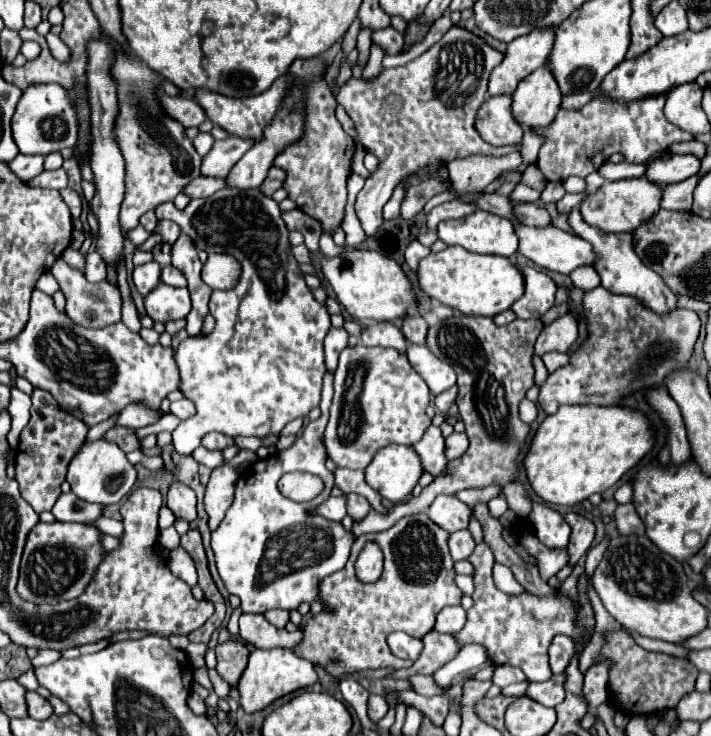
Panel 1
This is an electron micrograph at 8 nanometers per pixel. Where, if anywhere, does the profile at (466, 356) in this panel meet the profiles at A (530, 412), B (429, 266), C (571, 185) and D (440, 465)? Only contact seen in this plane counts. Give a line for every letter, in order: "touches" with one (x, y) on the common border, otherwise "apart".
A: touches (519, 415)
B: touches (474, 315)
C: apart
D: touches (445, 472)

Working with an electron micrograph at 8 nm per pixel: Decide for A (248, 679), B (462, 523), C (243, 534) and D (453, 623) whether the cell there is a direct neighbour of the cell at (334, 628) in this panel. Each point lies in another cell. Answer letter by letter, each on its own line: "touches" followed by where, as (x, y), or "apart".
A: touches (302, 657)
B: touches (437, 524)
C: touches (334, 573)
D: touches (442, 609)

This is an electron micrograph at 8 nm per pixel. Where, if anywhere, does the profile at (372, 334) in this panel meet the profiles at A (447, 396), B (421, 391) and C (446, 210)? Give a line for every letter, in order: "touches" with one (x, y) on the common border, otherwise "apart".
A: apart
B: touches (382, 347)
C: apart

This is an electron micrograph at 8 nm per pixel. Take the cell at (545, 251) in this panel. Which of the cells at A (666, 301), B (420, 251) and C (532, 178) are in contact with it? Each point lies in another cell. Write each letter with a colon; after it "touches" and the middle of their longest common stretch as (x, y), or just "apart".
A: touches (589, 243)
B: apart
C: apart

